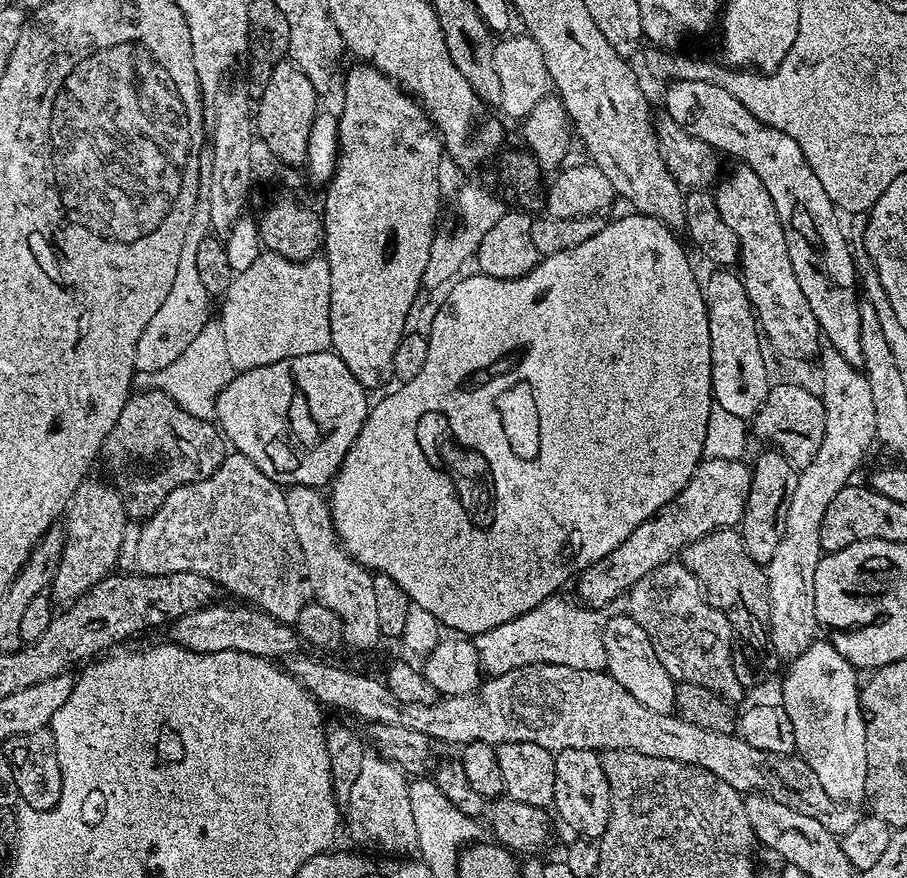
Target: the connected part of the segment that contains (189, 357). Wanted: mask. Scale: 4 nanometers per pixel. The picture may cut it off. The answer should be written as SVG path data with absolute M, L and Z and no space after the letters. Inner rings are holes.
M212 318L208 324L202 326L201 333L190 343L180 359L172 365L155 373L155 387L165 392L175 404L181 404L187 412L194 414L203 420L212 420L216 414L216 399L222 389L229 384L233 378L234 369L230 362L230 354L226 350L226 334L222 330L219 319Z

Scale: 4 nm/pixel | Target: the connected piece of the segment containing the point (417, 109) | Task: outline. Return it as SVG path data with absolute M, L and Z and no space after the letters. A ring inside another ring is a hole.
M356 66L348 72L344 80L344 105L338 111L340 121L340 142L338 145L338 159L336 172L332 179L327 181L328 193L324 196L324 208L322 207L322 219L324 221L324 247L323 255L330 266L330 334L332 335L331 351L346 362L346 370L358 378L358 382L366 390L373 390L379 384L393 379L394 350L398 350L398 342L404 337L410 324L410 317L417 307L416 295L422 292L424 275L426 274L426 262L430 262L430 246L436 236L438 225L436 219L440 216L440 156L445 155L444 145L432 124L428 113L420 107L419 100L405 92L396 81L389 76L384 76L377 68L371 66Z

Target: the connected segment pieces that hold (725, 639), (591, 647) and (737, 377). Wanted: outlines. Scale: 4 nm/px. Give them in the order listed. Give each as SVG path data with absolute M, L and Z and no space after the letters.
M679 562L663 564L658 566L658 570L650 570L650 574L646 574L646 578L642 578L632 587L631 592L627 593L628 600L627 615L634 618L634 622L638 622L638 626L642 626L642 630L646 630L646 634L650 638L650 642L654 646L654 654L658 654L658 662L662 662L662 666L666 666L666 674L670 674L672 679L681 684L693 684L694 686L706 686L706 690L714 690L714 694L718 694L723 700L729 702L737 702L746 695L746 689L739 684L734 674L734 666L732 665L732 654L734 649L734 633L730 622L724 617L723 612L719 612L713 604L708 603L708 597L700 583L694 578L694 574L690 574L690 570L686 570L686 566Z
M559 595L550 596L534 610L475 637L481 669L492 676L501 676L531 664L557 664L570 666L574 670L605 671L606 650L601 613L579 602L571 604L560 599Z
M732 270L713 272L716 273L702 284L710 326L712 399L716 406L722 407L727 413L752 418L767 402L770 387L768 364L764 361L762 333L756 323L756 314L752 311L752 303L746 294L743 279Z

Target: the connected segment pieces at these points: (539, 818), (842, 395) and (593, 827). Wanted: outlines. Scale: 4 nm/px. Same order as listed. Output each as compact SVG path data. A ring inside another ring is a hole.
M452 760L448 766L448 776L439 779L439 786L442 794L458 807L462 814L478 818L482 816L484 810L485 818L492 826L492 832L501 847L507 848L515 855L536 854L542 851L550 840L550 818L551 815L547 809L534 806L527 806L526 803L520 803L517 800L511 800L507 796L501 797L496 801L487 802L487 799L478 794L476 790L471 789L466 779L466 772L458 760ZM549 816L550 818L549 818Z
M831 346L821 347L819 360L818 392L824 401L826 434L822 446L818 446L818 454L814 454L814 462L799 469L798 487L794 489L794 498L790 498L790 510L786 510L782 542L778 542L778 551L766 566L770 590L770 648L784 662L791 662L795 656L805 652L818 632L814 610L814 570L818 570L822 555L820 531L826 508L843 488L849 487L851 480L848 479L859 470L868 447L877 443L874 398L870 395L868 377L857 365L846 362L846 358Z
M571 748L555 753L554 766L554 812L577 837L599 841L608 829L612 817L610 782L604 773L604 762L599 751L591 748Z

